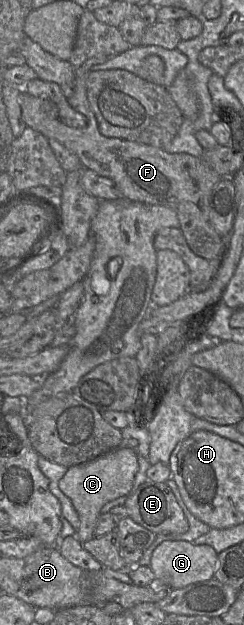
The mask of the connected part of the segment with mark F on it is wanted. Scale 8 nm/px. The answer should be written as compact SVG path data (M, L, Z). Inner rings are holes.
M85 63L75 69L75 91L67 98L70 106L86 117L85 127L74 128L64 124L58 118L58 109L52 101L26 92L20 94L23 121L47 139L60 142L80 159L84 168L112 179L122 198L173 209L192 252L210 262L216 261L222 250L223 237L209 223L209 196L222 177L201 157L187 153L169 153L155 146L103 136L87 98L86 77L90 71L91 66L86 66Z

